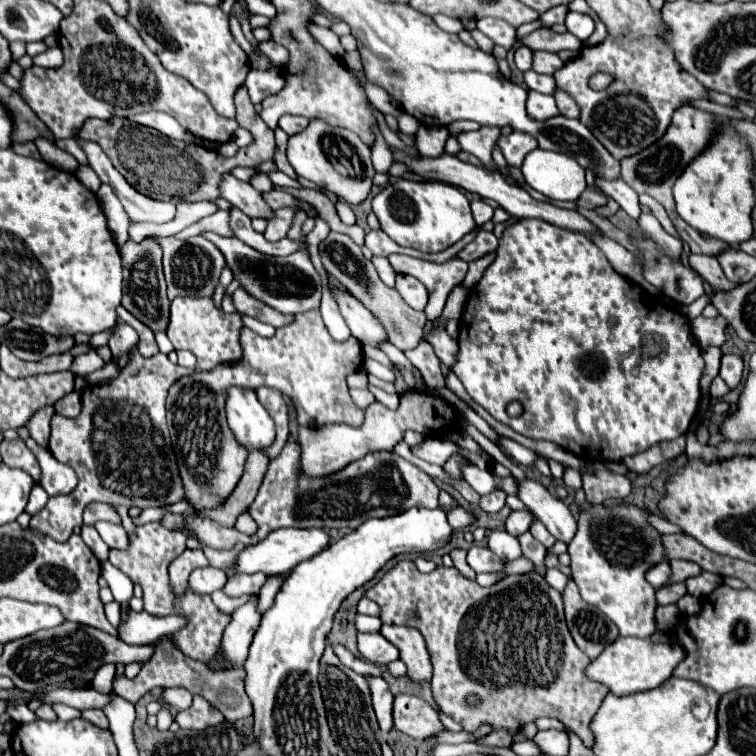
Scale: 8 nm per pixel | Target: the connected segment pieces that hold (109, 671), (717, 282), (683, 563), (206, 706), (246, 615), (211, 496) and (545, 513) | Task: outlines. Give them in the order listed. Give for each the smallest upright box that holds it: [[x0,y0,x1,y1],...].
[[92,663,116,694],[687,252,737,291],[669,560,703,582],[175,696,225,730],[207,596,261,670],[167,308,365,508],[519,480,577,544]]

